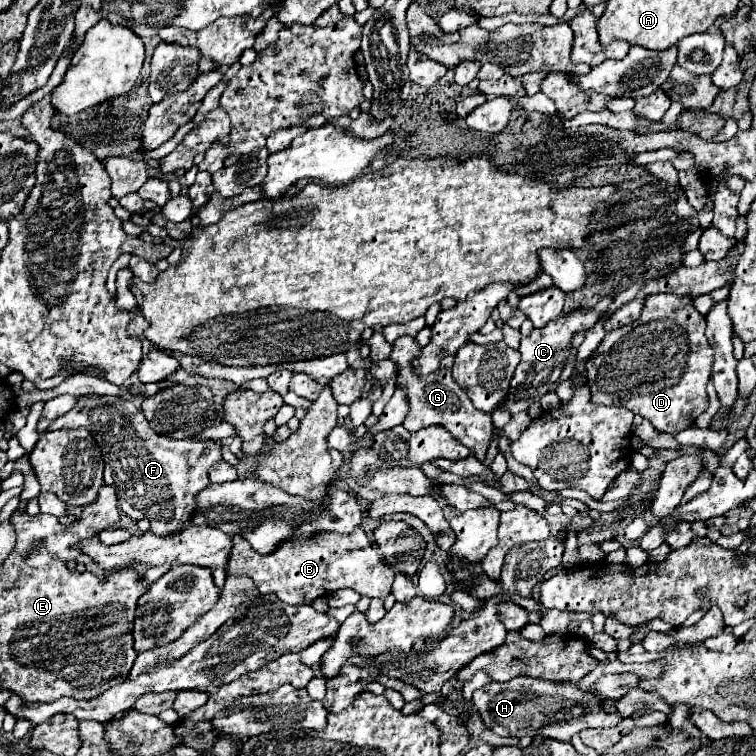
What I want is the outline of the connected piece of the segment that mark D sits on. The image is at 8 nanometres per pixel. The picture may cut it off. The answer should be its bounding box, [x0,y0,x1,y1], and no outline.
[587,294,713,434]

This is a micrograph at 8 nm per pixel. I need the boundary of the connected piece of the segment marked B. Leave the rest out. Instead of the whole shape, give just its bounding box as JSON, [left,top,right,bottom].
[225,526,395,606]

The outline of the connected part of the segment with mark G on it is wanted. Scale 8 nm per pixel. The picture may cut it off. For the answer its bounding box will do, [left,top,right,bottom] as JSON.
[389,336,493,460]

